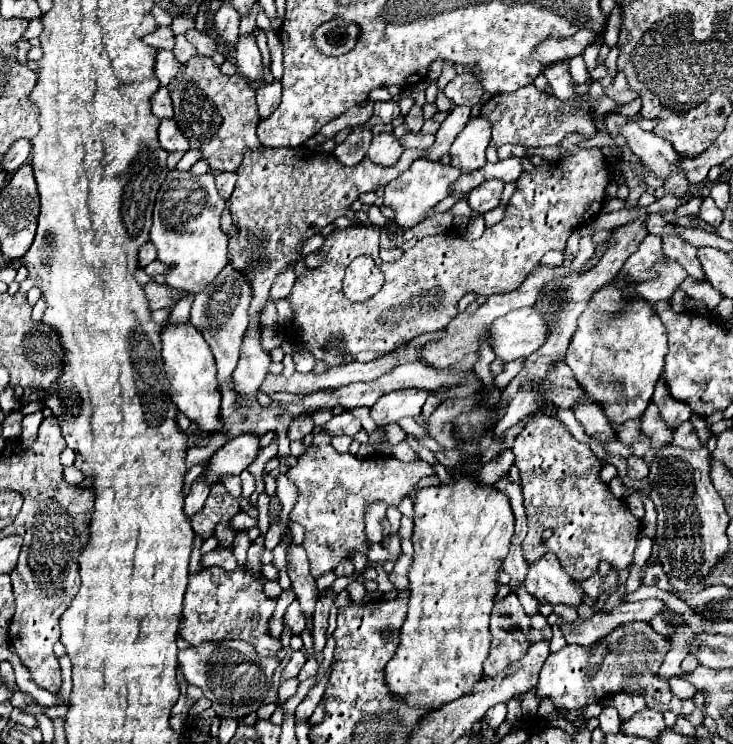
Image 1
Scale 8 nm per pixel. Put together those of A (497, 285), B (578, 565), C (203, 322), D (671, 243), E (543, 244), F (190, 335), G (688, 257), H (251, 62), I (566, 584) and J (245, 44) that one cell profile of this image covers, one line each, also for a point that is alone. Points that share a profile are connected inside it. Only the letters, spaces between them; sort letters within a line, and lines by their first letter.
A E
B
C
D G
F
H J
I

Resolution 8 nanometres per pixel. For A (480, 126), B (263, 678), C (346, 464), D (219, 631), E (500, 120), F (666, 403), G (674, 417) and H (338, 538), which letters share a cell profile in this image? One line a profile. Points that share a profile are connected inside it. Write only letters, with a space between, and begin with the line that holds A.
A
B
C H
D
E
F G

